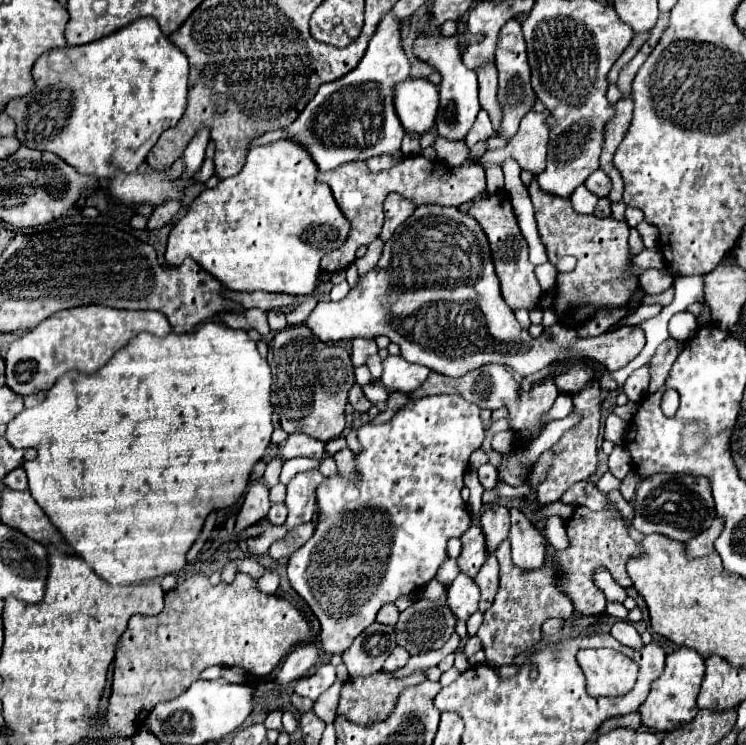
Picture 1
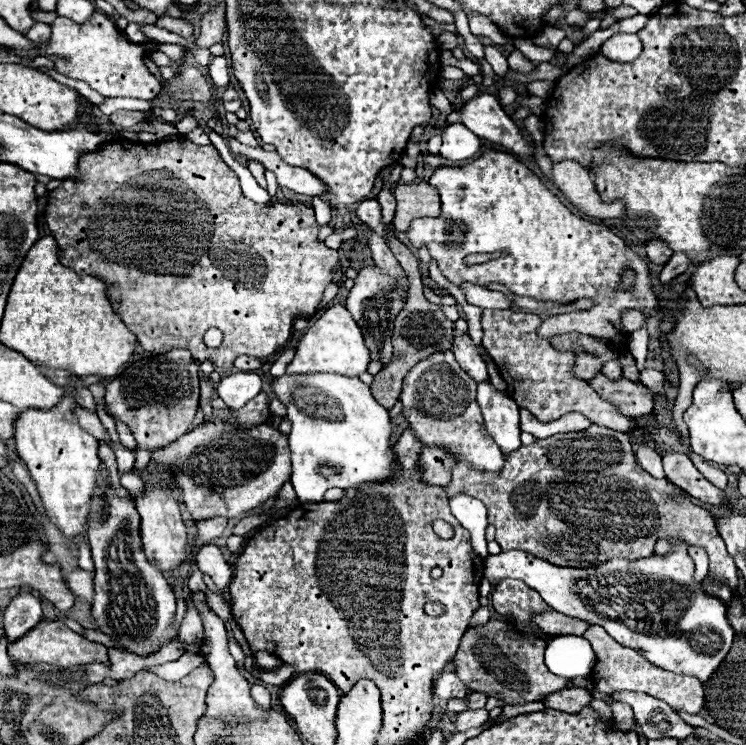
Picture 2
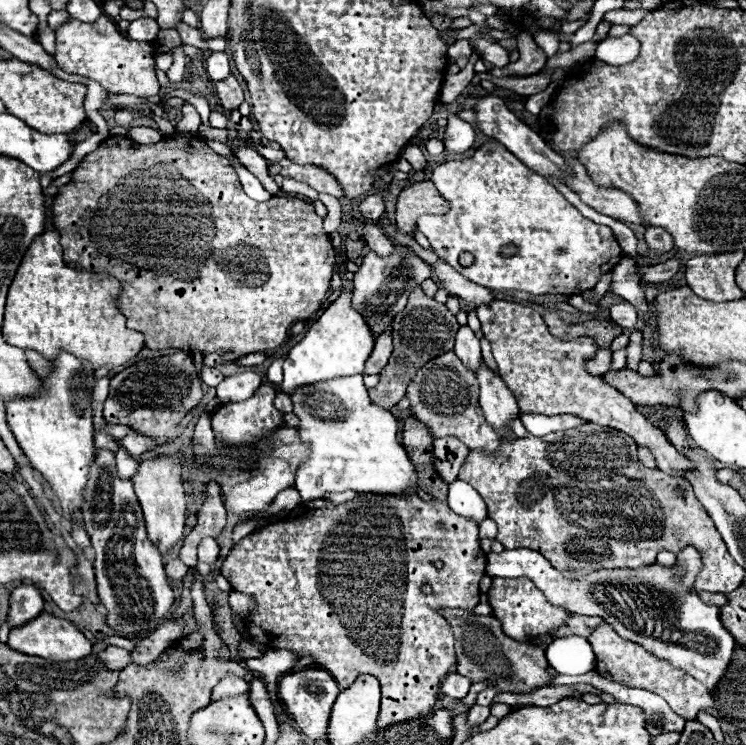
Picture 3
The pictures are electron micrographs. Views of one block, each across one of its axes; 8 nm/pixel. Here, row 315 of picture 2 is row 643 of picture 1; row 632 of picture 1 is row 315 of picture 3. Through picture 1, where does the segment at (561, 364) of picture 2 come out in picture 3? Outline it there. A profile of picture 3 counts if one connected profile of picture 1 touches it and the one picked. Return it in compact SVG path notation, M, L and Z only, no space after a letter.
M496 300L492 304L478 306L476 312L482 324L484 338L488 338L492 354L498 362L498 372L516 396L520 412L544 416L574 414L584 418L586 422L618 428L620 432L632 436L638 446L648 446L662 472L674 478L688 480L686 472L692 470L694 464L666 440L664 432L654 428L626 396L604 384L602 376L590 376L584 370L584 362L596 352L596 344L592 338L562 342L548 332L548 326L544 324L540 312L520 302Z

